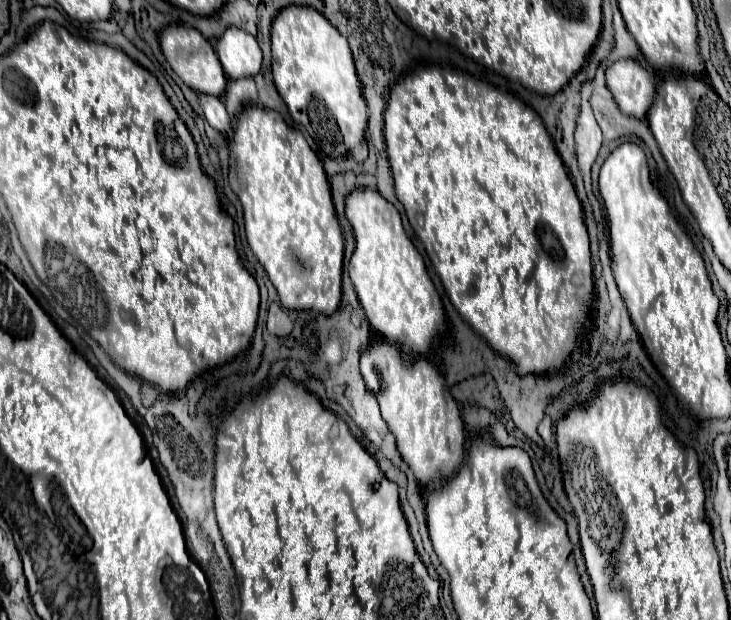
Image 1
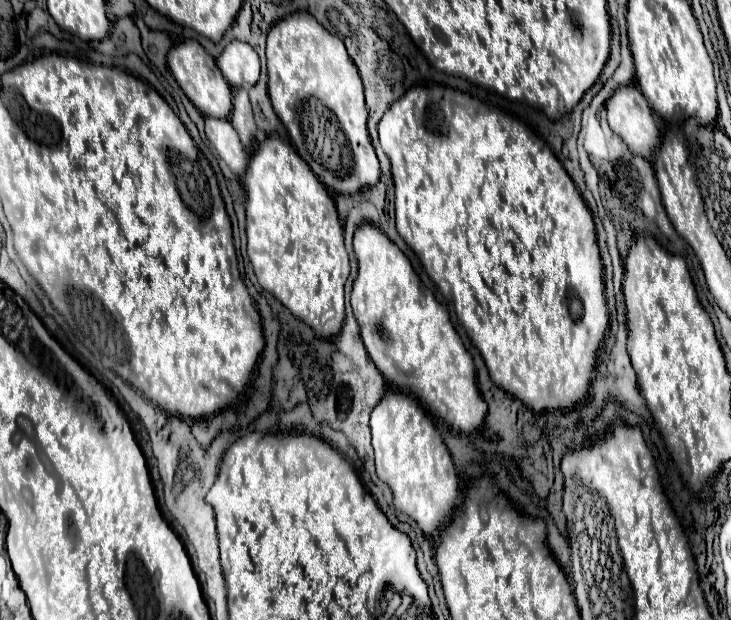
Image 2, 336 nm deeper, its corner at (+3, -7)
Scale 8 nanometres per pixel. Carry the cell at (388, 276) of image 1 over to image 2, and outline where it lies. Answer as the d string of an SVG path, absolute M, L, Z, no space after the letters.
M362 224L354 234L354 252L358 258L358 276L354 280L350 302L354 316L360 324L362 342L380 374L394 386L412 392L428 408L430 414L442 418L442 422L446 422L452 430L472 434L482 428L488 406L476 386L472 356L464 348L458 332L454 330L446 308L438 304L436 298L424 288L420 278L412 270L408 258L380 228L372 224Z

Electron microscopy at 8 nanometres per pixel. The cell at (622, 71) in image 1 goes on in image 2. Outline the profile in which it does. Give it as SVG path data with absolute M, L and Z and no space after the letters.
M634 86L618 88L608 100L606 112L610 128L624 140L628 150L652 160L660 142L660 128L642 92Z

